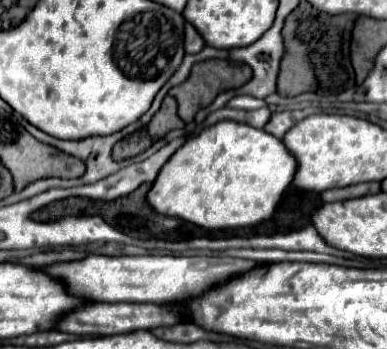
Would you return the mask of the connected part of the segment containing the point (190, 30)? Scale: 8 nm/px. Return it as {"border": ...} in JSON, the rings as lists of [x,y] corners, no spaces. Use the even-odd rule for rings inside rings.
{"border":[[[188,22],[184,24],[184,50],[188,54],[196,54],[204,48],[204,38],[198,34],[198,30],[194,26],[190,26]]]}

